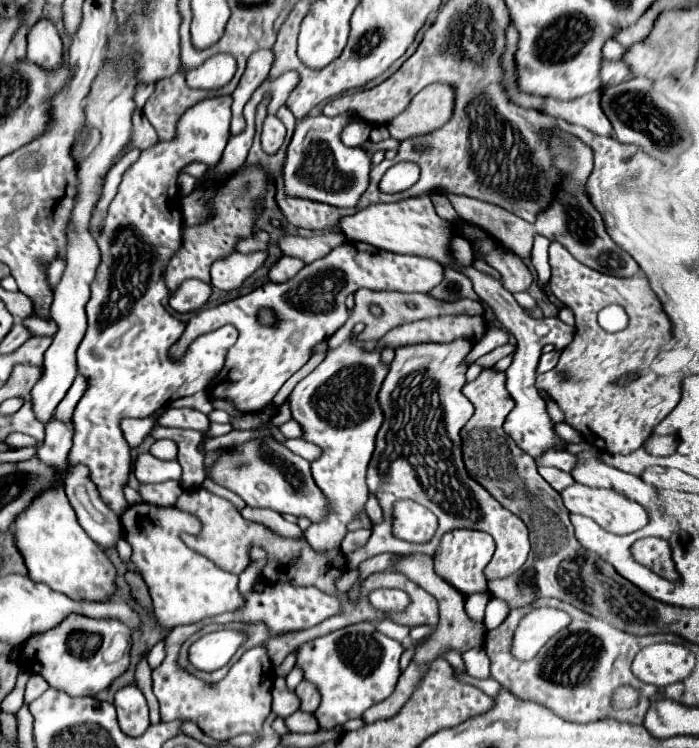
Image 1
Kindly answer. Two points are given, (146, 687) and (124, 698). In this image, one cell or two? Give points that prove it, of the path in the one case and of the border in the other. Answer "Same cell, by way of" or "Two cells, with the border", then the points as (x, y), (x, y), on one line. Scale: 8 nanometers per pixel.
Two cells, with the border (136, 683), (140, 687), (140, 690), (144, 693), (144, 696), (146, 697), (147, 705), (149, 708), (149, 719), (151, 723)

